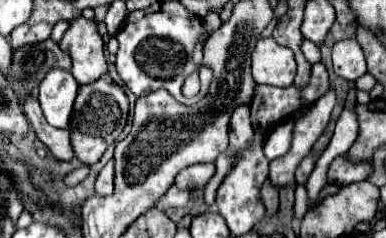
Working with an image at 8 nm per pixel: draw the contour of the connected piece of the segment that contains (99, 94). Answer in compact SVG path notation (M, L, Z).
M109 73L103 75L95 83L81 85L79 93L77 93L77 99L75 99L71 123L69 123L71 145L73 145L73 151L75 151L75 157L85 165L97 163L101 159L101 155L105 153L105 149L111 143L117 141L119 133L123 131L123 127L127 123L127 113L129 113L127 95L119 85L113 83Z

